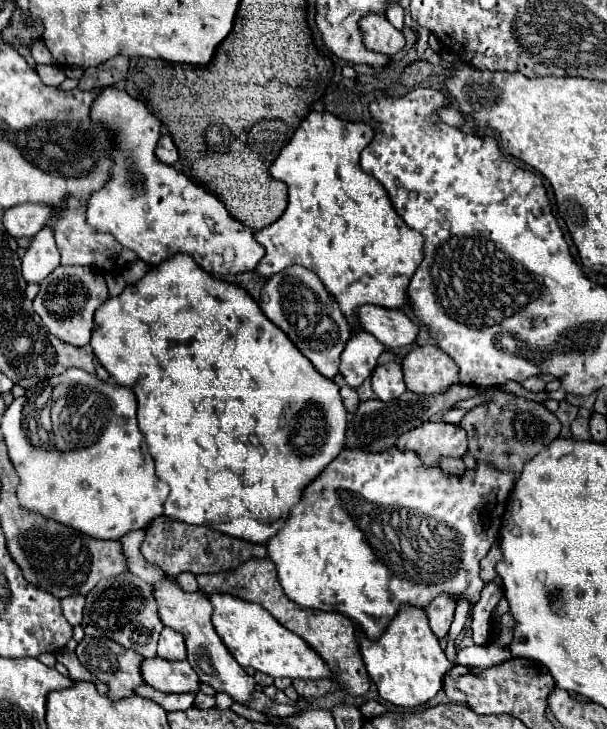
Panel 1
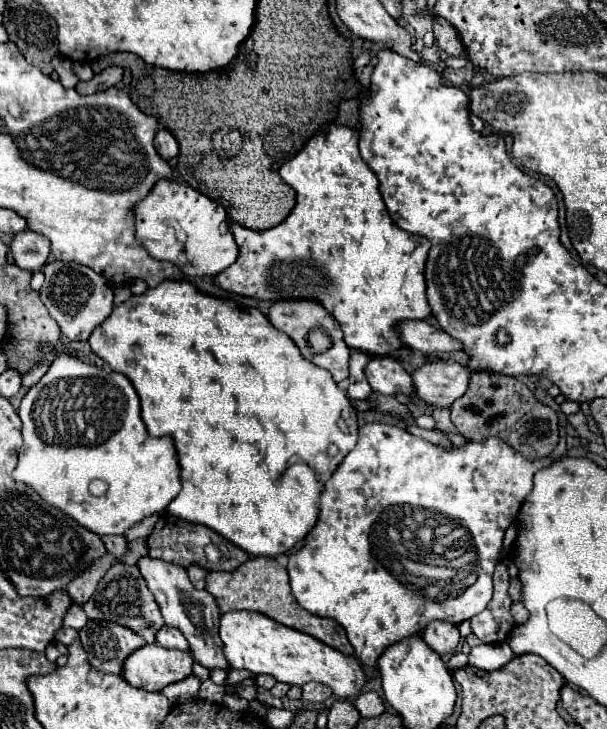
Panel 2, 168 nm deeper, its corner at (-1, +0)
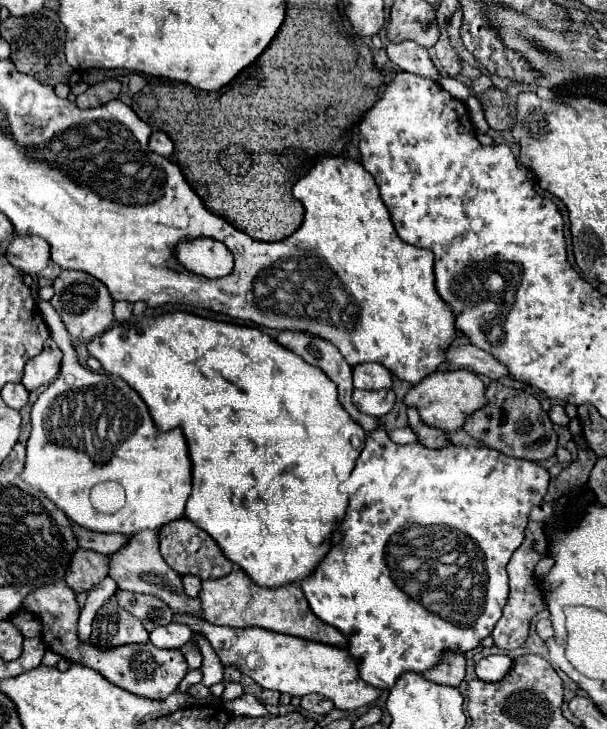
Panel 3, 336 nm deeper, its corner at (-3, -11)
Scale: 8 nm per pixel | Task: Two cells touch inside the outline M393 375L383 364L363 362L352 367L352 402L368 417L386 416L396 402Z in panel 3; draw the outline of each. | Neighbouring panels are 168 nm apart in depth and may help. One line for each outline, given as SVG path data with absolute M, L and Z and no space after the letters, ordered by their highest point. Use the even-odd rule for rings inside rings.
M363 362L352 367L354 389L383 390L392 389L393 375L383 364Z
M354 389L352 402L361 413L366 414L368 417L380 419L380 417L386 416L394 408L396 394L392 389Z

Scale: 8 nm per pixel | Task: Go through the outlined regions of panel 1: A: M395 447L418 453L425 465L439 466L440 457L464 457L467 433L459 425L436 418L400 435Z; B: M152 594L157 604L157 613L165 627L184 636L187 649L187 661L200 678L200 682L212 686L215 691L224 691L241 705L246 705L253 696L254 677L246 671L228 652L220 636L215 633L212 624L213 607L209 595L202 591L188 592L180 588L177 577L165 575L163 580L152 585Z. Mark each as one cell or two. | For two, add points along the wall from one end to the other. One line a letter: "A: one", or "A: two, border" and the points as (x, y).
A: one
B: one

